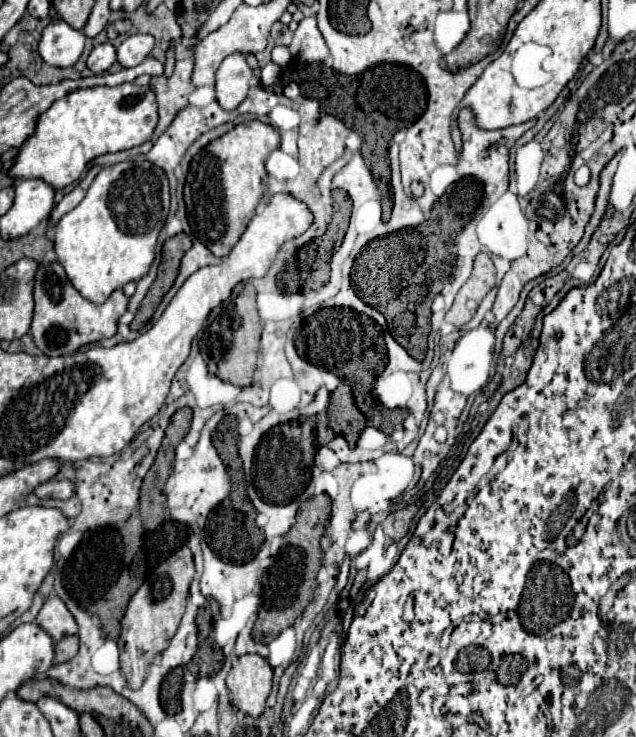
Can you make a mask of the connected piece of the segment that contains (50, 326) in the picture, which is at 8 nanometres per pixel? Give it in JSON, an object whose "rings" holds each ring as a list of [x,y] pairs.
{"rings":[[[47,261],[41,263],[35,273],[35,315],[31,323],[31,333],[35,345],[45,355],[67,355],[83,345],[113,337],[117,331],[117,319],[127,311],[127,297],[121,289],[113,291],[109,299],[101,305],[87,301],[67,279],[61,263]]]}

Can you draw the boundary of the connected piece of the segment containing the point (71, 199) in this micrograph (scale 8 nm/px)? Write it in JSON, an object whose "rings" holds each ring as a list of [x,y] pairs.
{"rings":[[[95,165],[95,167],[91,167],[89,169],[89,173],[85,175],[85,179],[71,191],[71,193],[67,193],[63,199],[61,199],[61,203],[53,209],[53,213],[51,213],[51,221],[49,221],[49,227],[53,227],[67,211],[71,211],[83,197],[85,197],[85,193],[87,193],[87,185],[93,181],[93,177],[99,173],[99,167]]]}

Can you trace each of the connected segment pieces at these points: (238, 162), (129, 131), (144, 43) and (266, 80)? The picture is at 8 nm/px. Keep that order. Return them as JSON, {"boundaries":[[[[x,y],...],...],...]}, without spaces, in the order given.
{"boundaries":[[[[257,119],[243,121],[229,133],[211,141],[191,161],[183,199],[193,235],[217,257],[227,255],[239,241],[263,195],[265,159],[279,147],[279,131]]],[[[123,83],[117,87],[91,87],[91,89],[77,89],[61,99],[57,99],[47,111],[37,117],[35,133],[25,139],[21,145],[15,163],[9,169],[11,179],[25,179],[25,177],[37,177],[43,179],[47,185],[53,185],[55,191],[65,189],[67,185],[75,183],[81,173],[87,169],[87,165],[105,153],[115,153],[123,151],[135,145],[145,143],[153,129],[157,125],[157,101],[155,93],[151,91],[149,85],[137,87],[133,83]]],[[[129,35],[119,47],[117,47],[117,61],[123,67],[135,67],[145,57],[149,57],[153,49],[153,37],[151,35]]],[[[267,63],[267,65],[261,69],[261,83],[263,83],[265,87],[271,87],[271,85],[277,81],[279,71],[281,71],[281,69],[279,69],[275,63]]]]}

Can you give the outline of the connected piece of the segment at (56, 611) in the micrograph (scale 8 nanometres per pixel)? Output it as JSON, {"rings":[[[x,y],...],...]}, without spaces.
{"rings":[[[55,595],[49,597],[41,607],[37,615],[37,625],[45,629],[45,633],[49,633],[53,641],[59,641],[61,637],[77,633],[77,623],[73,615],[67,611],[65,603]]]}

